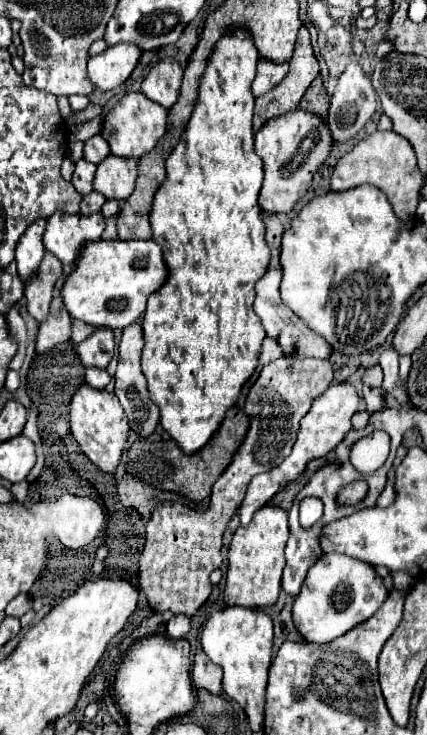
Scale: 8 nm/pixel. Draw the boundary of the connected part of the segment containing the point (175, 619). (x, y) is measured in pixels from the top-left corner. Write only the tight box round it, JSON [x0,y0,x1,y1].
[166,614,190,638]

